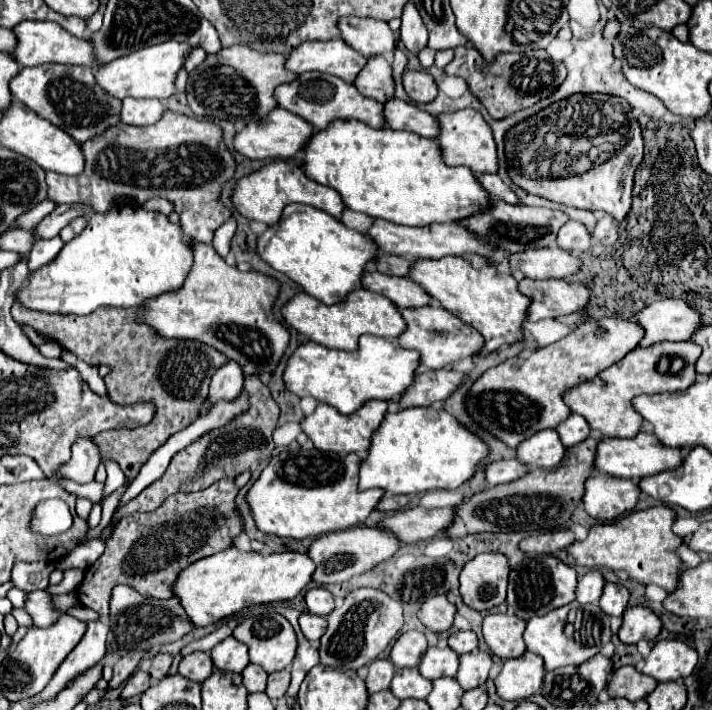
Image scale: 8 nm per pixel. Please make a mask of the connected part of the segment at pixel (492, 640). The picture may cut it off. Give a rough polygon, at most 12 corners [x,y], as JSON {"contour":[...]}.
{"contour":[[487,614],[483,638],[501,660],[523,656],[525,624]]}

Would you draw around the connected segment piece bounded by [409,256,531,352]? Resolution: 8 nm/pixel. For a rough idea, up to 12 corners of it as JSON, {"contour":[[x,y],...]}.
{"contour":[[463,258],[409,276],[481,332],[487,352],[523,340],[531,298],[511,274]]}

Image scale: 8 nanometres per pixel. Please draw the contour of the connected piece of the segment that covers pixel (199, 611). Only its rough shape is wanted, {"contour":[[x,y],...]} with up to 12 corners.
{"contour":[[223,550],[173,586],[195,626],[293,600],[307,554]]}

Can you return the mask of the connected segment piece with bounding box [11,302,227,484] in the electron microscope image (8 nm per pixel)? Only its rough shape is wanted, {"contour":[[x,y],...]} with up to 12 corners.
{"contour":[[139,308],[11,314],[83,362],[111,366],[113,402],[151,400],[135,430],[93,436],[129,484],[199,416],[213,346],[155,334]]}

